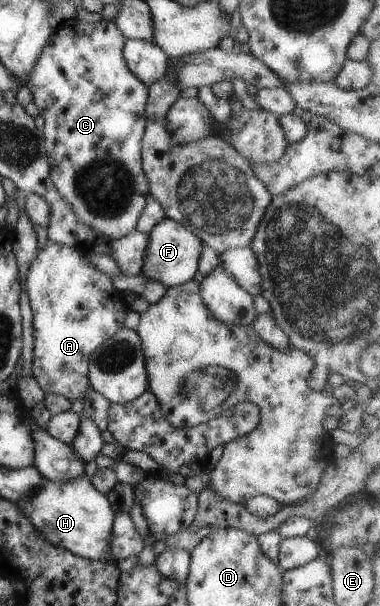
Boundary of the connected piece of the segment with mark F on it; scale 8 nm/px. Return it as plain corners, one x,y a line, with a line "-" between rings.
170,218
160,219
148,233
148,247
139,273
147,279
160,283
165,289
186,283
192,280
196,273
202,249
204,249
202,242
180,223

